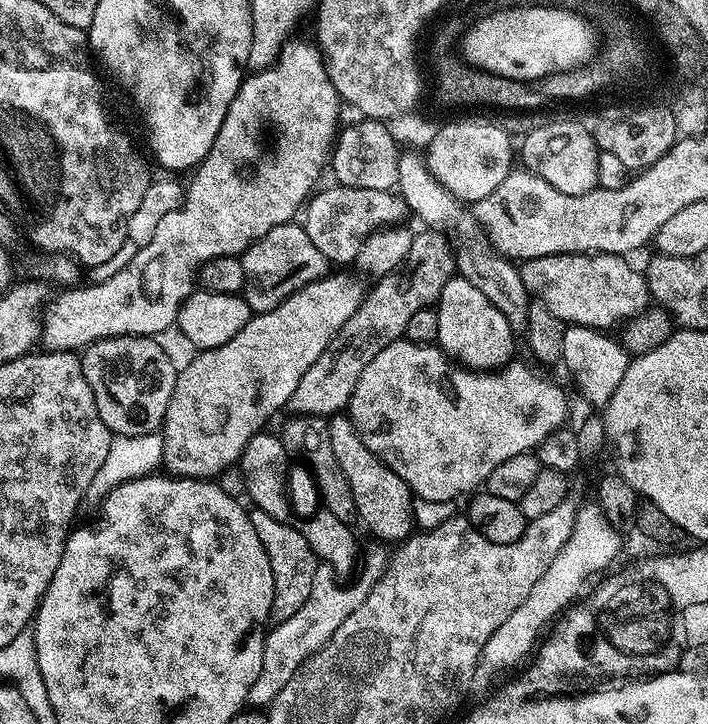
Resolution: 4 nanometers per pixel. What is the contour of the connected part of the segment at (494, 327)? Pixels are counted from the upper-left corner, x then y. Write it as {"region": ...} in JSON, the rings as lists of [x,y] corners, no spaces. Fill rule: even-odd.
{"region":[[[459,274],[453,275],[446,282],[435,309],[438,314],[436,344],[455,361],[486,370],[503,366],[513,359],[514,353],[508,349],[508,344],[514,339],[514,330],[506,314],[502,314],[502,310],[498,310],[498,306],[494,306],[482,290],[478,290],[478,286],[470,286],[470,282],[463,280]]]}

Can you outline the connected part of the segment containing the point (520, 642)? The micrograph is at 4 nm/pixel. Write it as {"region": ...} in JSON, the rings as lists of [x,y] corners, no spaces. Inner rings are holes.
{"region":[[[589,502],[585,508],[583,505],[577,511],[574,530],[566,546],[558,550],[558,558],[554,558],[554,562],[546,566],[546,574],[542,574],[542,578],[534,582],[530,594],[526,594],[526,602],[522,602],[522,606],[518,606],[518,610],[514,610],[514,614],[510,614],[510,618],[506,618],[506,622],[502,622],[502,626],[494,630],[494,634],[490,634],[490,642],[486,642],[486,646],[480,651],[474,681],[477,689],[486,687],[492,676],[499,672],[504,672],[515,664],[523,665],[533,655],[545,629],[585,591],[584,580],[590,579],[595,572],[602,571],[619,554],[620,540],[621,533],[610,526],[610,522],[606,522],[599,504]]]}

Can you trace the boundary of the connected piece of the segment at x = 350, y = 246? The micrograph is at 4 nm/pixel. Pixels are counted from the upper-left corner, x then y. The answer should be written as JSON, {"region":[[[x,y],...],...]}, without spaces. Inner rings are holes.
{"region":[[[321,187],[307,201],[302,212],[302,223],[306,234],[310,234],[310,242],[322,250],[328,261],[336,266],[348,266],[355,261],[362,242],[372,231],[391,222],[403,221],[400,219],[406,216],[404,199],[395,191],[331,187]]]}

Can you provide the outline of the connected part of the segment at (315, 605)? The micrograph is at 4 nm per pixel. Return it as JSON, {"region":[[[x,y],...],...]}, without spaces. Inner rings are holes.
{"region":[[[321,563],[314,574],[314,586],[310,586],[310,598],[306,598],[302,610],[298,610],[298,614],[290,614],[290,618],[279,621],[275,625],[276,629],[273,627],[265,635],[262,670],[258,674],[258,682],[250,686],[249,705],[271,704],[278,690],[282,690],[282,686],[286,686],[290,678],[294,678],[298,669],[317,650],[326,646],[326,642],[330,642],[334,630],[338,630],[338,626],[342,626],[342,622],[346,622],[346,618],[350,618],[350,614],[360,605],[362,592],[356,588],[343,588],[336,579],[337,573],[333,571],[331,565]]]}

